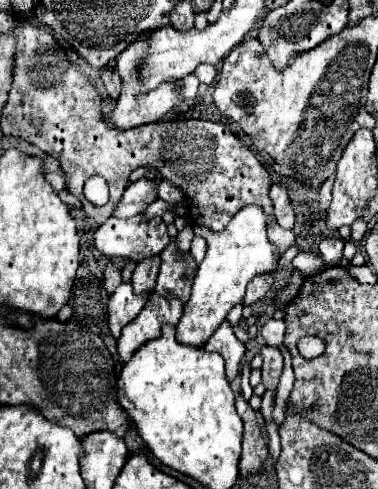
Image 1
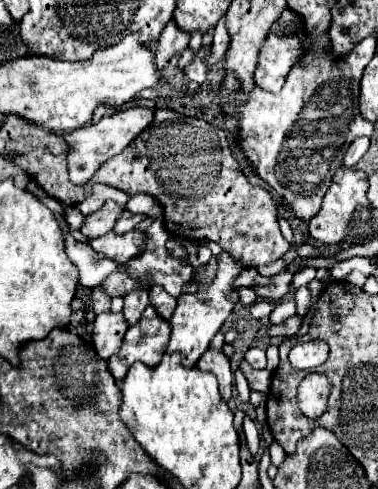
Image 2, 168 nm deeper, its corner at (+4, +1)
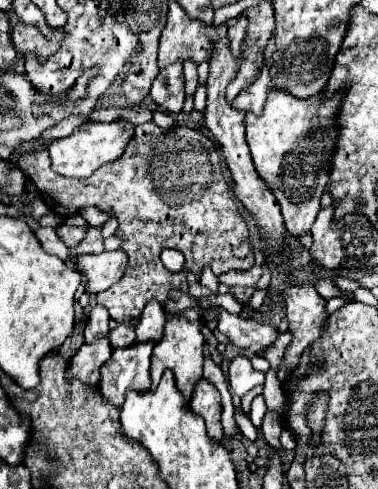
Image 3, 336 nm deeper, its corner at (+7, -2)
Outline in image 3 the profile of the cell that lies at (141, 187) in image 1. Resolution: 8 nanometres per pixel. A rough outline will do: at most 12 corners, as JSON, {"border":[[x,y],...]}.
{"border":[[67,224],[57,228],[57,236],[71,248],[77,246],[87,228]]}

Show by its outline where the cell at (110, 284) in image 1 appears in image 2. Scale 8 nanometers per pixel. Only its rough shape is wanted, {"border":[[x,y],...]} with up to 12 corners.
{"border":[[98,287],[92,289],[94,311],[110,311],[110,297]]}

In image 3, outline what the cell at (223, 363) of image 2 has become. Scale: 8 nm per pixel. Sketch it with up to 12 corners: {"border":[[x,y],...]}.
{"border":[[199,380],[191,410],[205,420],[217,444],[221,432],[221,398],[217,388]]}

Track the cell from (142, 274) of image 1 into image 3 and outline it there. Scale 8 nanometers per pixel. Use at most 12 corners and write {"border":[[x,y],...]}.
{"border":[[117,324],[109,332],[113,348],[127,348],[135,342],[135,324]]}

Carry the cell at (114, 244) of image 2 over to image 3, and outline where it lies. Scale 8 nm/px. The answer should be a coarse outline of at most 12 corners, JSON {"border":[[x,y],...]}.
{"border":[[121,250],[83,254],[75,270],[87,276],[85,290],[97,294],[123,276]]}

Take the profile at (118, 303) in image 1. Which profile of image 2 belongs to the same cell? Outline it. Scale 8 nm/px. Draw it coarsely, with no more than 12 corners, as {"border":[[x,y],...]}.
{"border":[[124,313],[96,315],[92,343],[108,359],[128,329]]}

